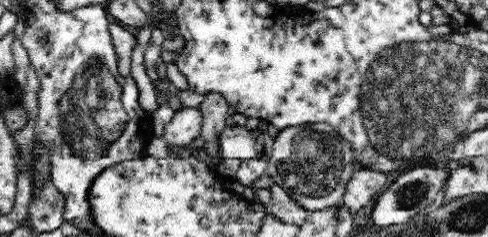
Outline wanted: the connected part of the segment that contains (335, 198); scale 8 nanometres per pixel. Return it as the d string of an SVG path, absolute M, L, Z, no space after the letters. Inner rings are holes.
M309 122L290 126L279 132L266 174L308 211L318 211L344 202L347 183L357 169L357 160L351 144L335 128L325 122Z

